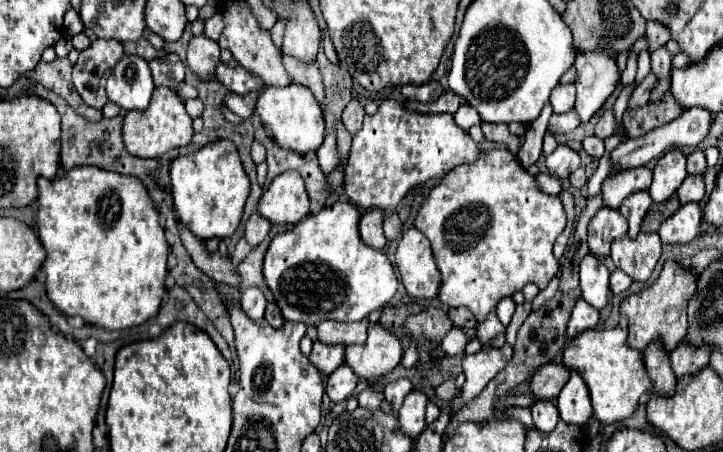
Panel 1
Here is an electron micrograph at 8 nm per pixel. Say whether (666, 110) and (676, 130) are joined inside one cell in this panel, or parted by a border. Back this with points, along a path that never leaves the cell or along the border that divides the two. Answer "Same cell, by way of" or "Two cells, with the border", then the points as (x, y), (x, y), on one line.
Two cells, with the border (625, 138), (638, 139), (643, 137), (643, 135), (650, 133), (653, 129), (658, 129), (661, 125), (679, 118), (683, 114), (683, 110)

